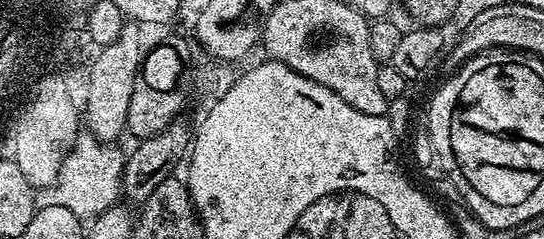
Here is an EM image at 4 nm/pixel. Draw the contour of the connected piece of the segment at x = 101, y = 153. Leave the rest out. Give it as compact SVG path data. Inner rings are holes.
M88 132L82 133L65 155L57 182L44 191L44 205L68 208L82 220L92 220L107 208L118 205L123 194L121 177L125 171L126 155L120 154L116 148L116 145L101 142Z

